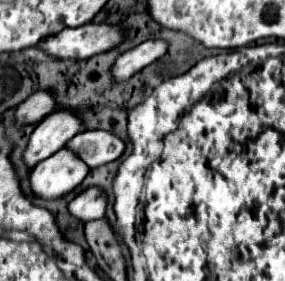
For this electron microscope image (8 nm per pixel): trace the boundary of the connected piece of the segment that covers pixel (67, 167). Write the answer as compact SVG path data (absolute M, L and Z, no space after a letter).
M67 147L37 163L31 173L31 189L41 199L57 199L73 191L89 173L89 167Z

